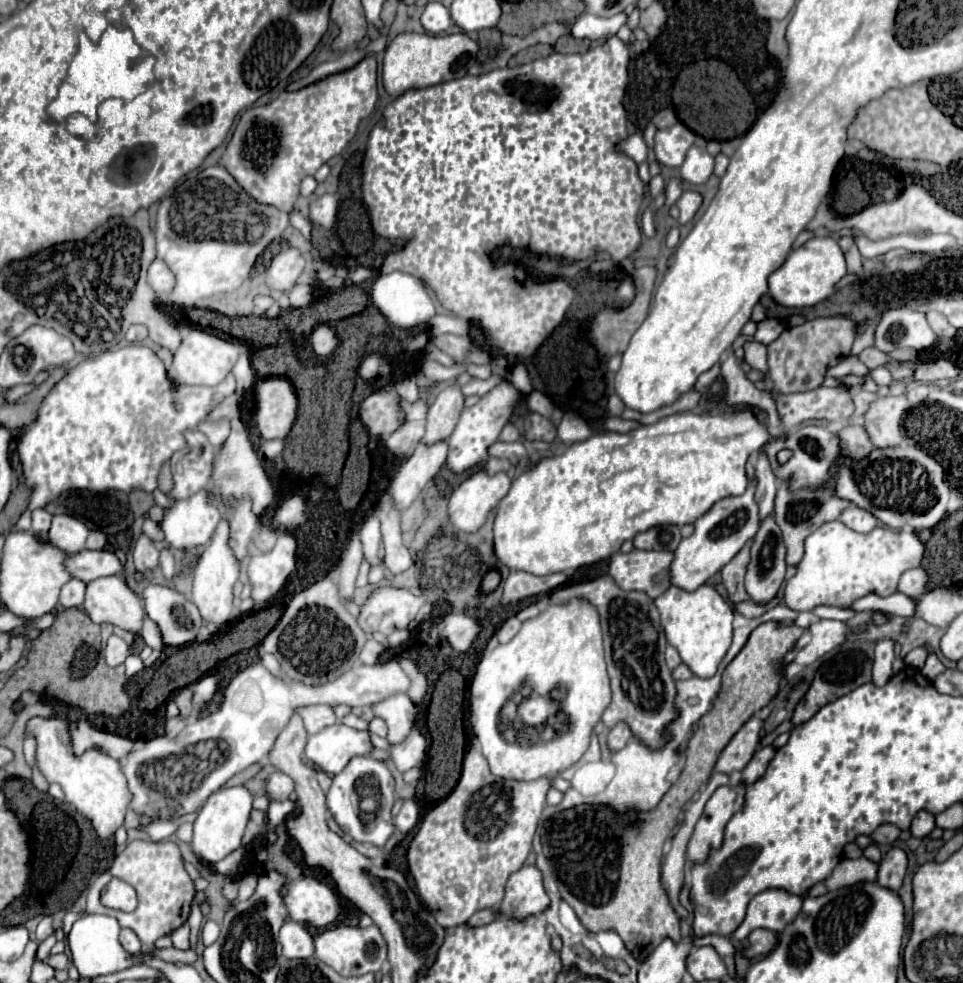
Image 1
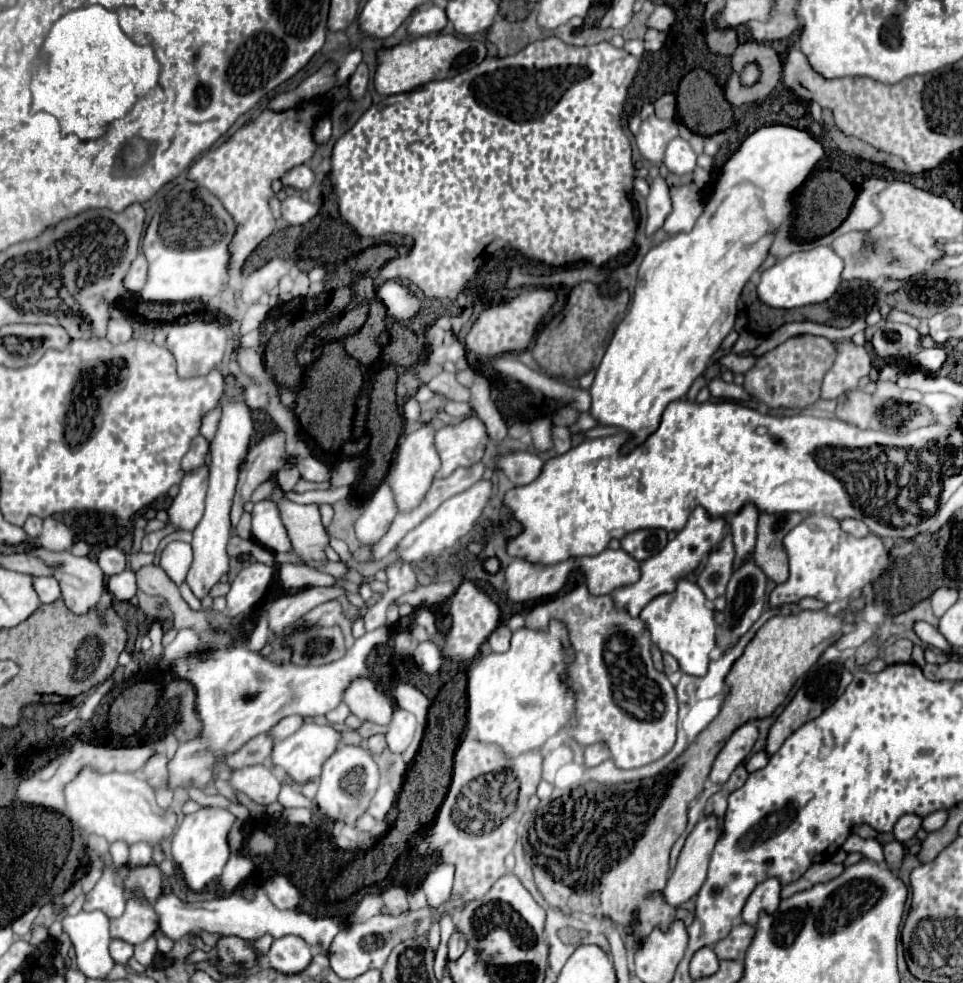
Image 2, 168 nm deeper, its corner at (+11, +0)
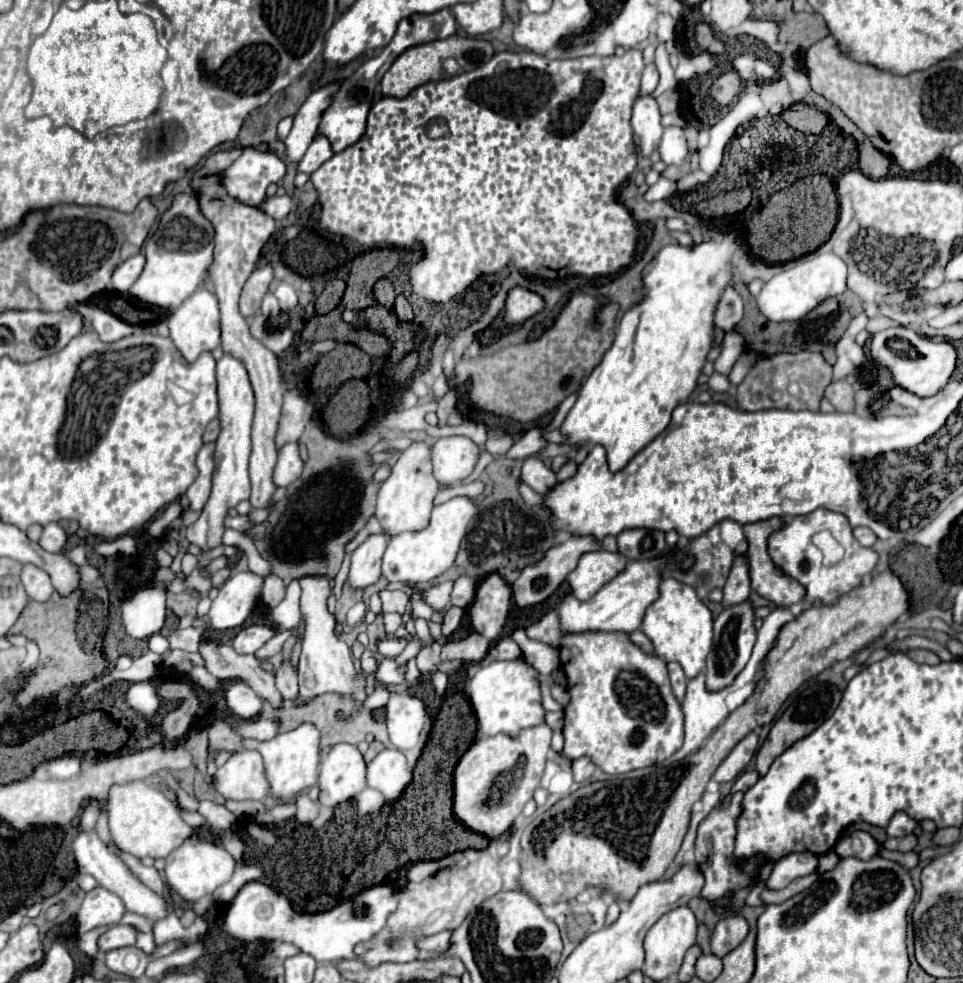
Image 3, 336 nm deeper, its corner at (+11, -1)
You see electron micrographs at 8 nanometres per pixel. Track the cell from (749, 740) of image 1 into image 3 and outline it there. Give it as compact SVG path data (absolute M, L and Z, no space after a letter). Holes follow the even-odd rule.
M749 733L743 741L739 741L733 751L725 757L725 761L717 767L717 771L713 773L713 779L717 783L727 783L727 781L733 781L743 769L745 765L751 761L751 757L755 755L755 749L757 749L757 735L755 733Z

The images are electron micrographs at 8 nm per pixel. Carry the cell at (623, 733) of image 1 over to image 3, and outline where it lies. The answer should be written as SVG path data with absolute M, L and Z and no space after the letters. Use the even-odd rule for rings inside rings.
M581 757L581 759L575 759L573 761L573 779L577 781L577 783L583 783L583 781L587 781L593 773L595 773L595 765L591 763L591 759L587 759L587 757Z

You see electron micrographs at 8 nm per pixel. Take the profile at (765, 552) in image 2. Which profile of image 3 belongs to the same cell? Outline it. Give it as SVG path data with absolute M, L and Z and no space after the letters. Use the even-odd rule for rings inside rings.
M773 517L773 519L765 519L765 521L757 521L757 523L743 525L743 533L745 533L747 541L749 541L751 589L753 589L753 591L757 591L757 593L759 593L761 597L765 597L767 601L771 601L773 605L789 609L791 605L795 605L795 603L801 603L801 601L803 601L803 597L805 597L805 587L803 587L801 583L797 583L795 579L787 577L785 573L781 573L781 571L773 565L773 561L771 561L771 557L769 557L769 553L767 553L767 537L769 537L773 531L777 531L781 525L783 525L783 523L781 523L781 519Z

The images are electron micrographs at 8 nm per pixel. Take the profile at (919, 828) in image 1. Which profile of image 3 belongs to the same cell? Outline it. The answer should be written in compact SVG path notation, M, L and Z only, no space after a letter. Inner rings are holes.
M903 811L895 813L887 825L887 837L905 837L909 833L913 833L913 829L917 827L917 821L911 819L909 815L905 815Z

